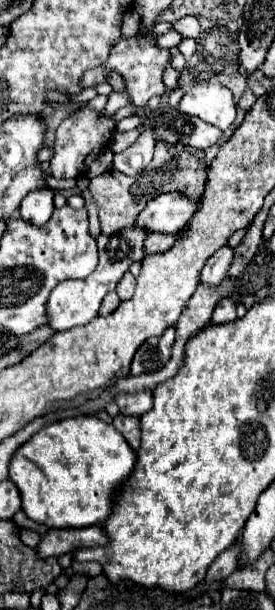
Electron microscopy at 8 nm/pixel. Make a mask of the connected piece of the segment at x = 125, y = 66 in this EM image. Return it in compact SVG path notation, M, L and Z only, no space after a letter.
M148 32L148 34L138 34L138 36L128 38L128 40L124 40L124 38L118 40L118 44L116 44L116 46L112 48L112 52L110 52L108 62L106 62L104 66L94 68L94 70L90 70L90 72L84 74L82 86L84 86L84 88L88 88L88 86L94 88L96 84L100 84L100 82L106 80L106 70L108 70L108 68L114 68L114 70L118 70L118 72L124 76L124 80L126 80L126 90L128 90L130 96L132 96L132 104L134 104L134 106L146 106L146 102L148 102L152 96L160 96L160 94L166 92L166 88L164 88L164 84L162 84L162 74L164 74L164 68L166 68L166 64L168 64L168 60L170 60L170 52L164 50L164 48L156 48L156 46L154 46L154 40L156 40L156 36L154 36L152 32Z

